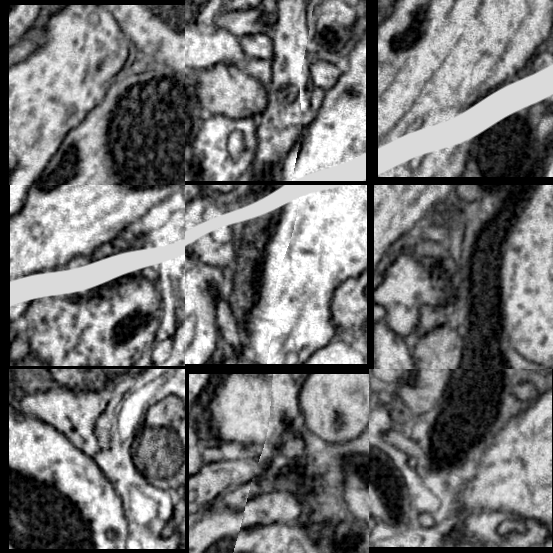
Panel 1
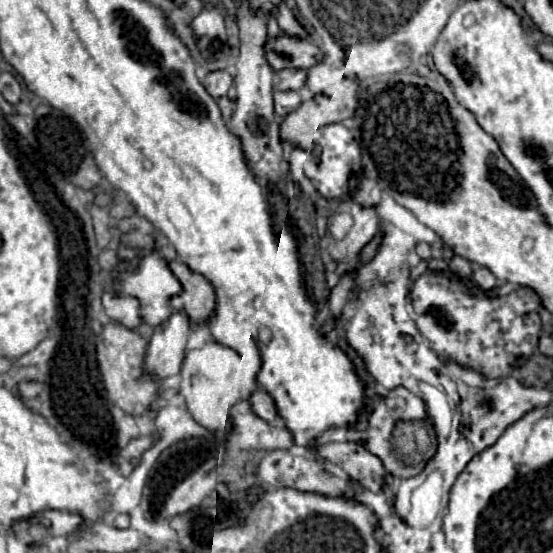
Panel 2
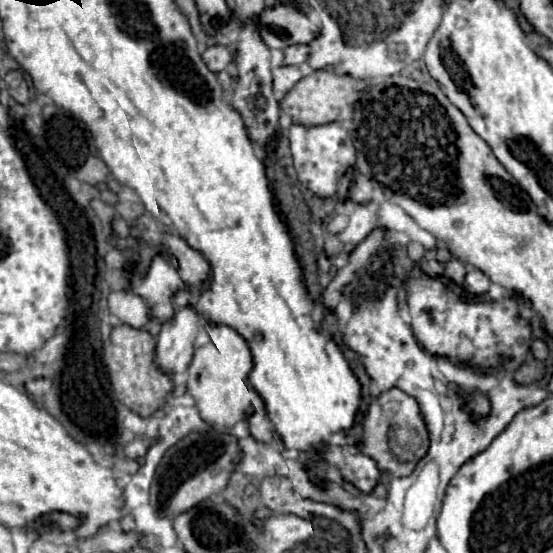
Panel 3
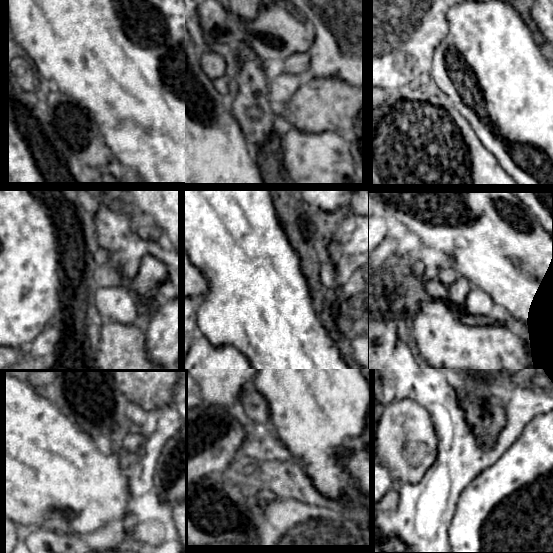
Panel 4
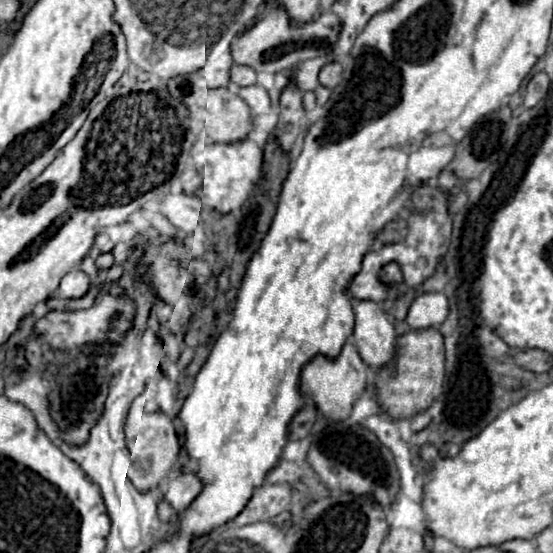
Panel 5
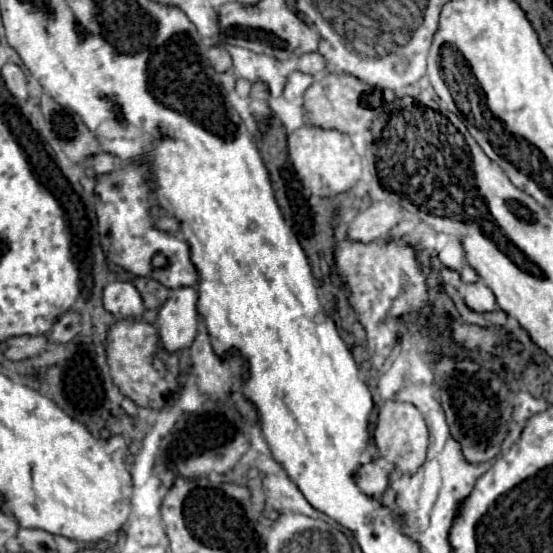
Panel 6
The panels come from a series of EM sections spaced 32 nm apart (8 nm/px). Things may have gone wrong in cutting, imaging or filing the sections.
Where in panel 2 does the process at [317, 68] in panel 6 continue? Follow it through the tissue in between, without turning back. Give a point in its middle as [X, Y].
[294, 79]

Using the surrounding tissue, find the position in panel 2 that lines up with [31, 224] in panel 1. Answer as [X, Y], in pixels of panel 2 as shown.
[530, 238]

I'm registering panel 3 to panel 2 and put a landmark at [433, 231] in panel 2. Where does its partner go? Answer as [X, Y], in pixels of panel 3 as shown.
[426, 232]

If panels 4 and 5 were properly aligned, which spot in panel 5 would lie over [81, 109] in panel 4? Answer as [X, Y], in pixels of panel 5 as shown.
[478, 124]

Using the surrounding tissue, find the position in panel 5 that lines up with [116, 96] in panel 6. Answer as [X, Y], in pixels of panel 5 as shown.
[434, 108]

